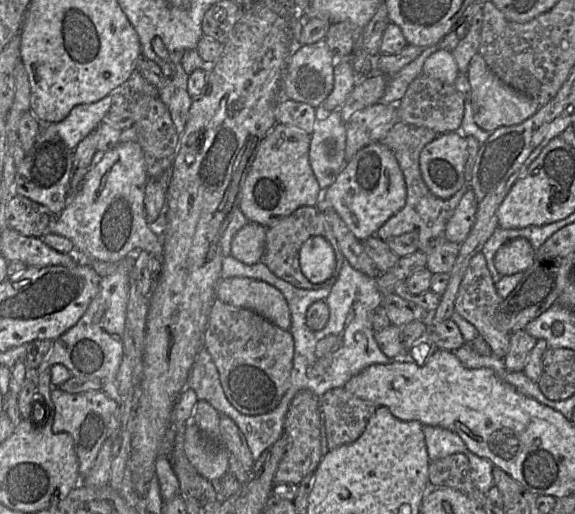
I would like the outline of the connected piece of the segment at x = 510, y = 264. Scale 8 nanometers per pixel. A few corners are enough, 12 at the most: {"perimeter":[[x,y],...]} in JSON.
{"perimeter":[[523,237],[504,243],[494,256],[502,276],[524,273],[535,251]]}

